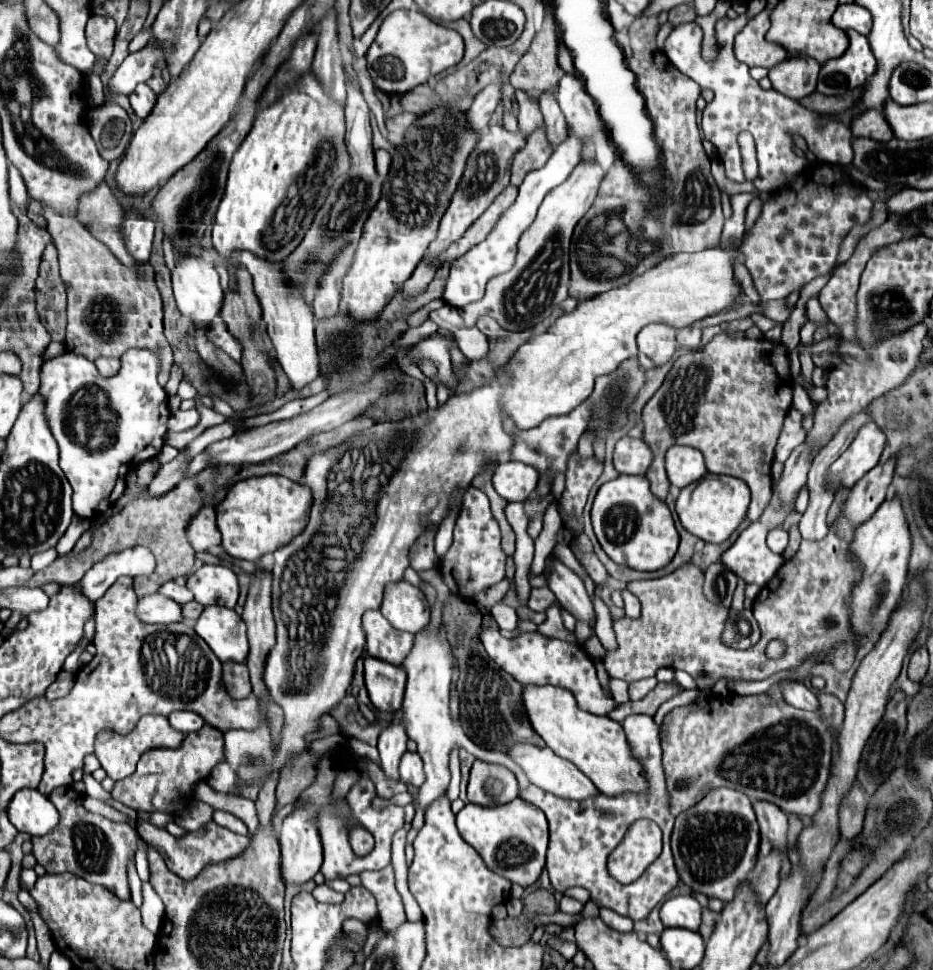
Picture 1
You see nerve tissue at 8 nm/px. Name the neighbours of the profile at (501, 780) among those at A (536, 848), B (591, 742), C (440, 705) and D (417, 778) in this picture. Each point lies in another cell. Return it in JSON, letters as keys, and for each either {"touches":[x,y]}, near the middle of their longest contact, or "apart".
{"A":{"touches":[492,806]},"B":"apart","C":{"touches":[503,766]},"D":"apart"}

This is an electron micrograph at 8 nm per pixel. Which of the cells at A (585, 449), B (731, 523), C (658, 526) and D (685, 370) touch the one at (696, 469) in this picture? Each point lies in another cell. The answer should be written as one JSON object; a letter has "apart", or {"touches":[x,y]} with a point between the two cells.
{"A":"apart","B":{"touches":[693,482]},"C":"apart","D":{"touches":[683,445]}}

